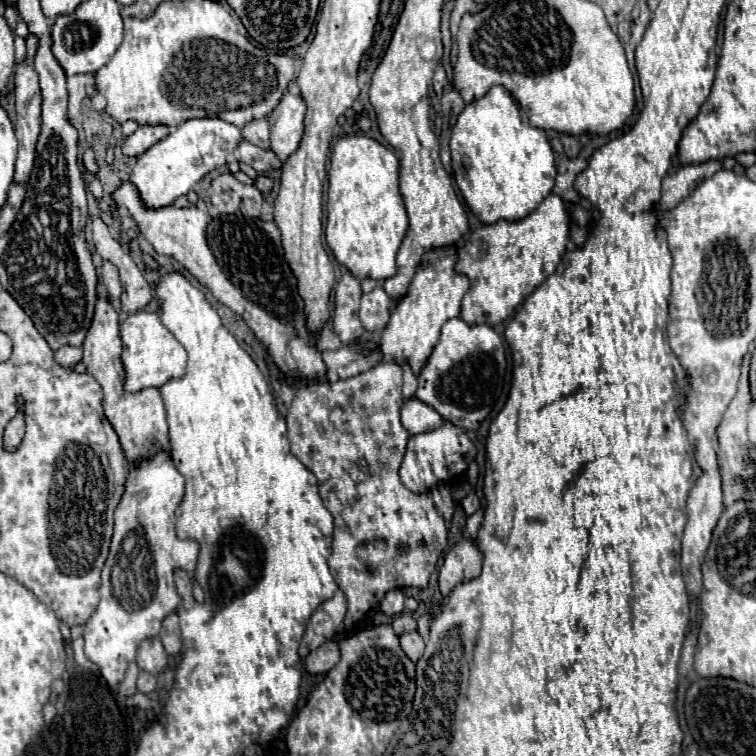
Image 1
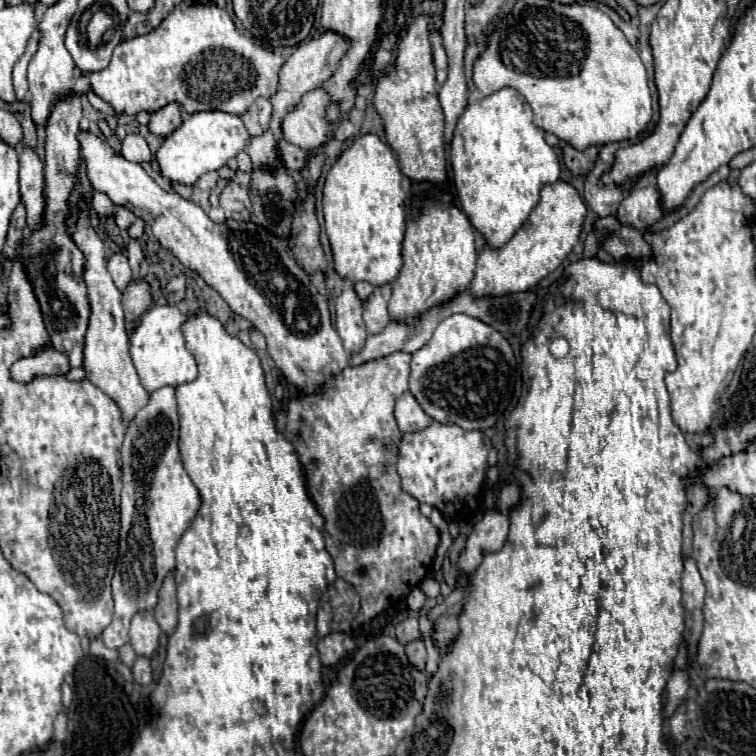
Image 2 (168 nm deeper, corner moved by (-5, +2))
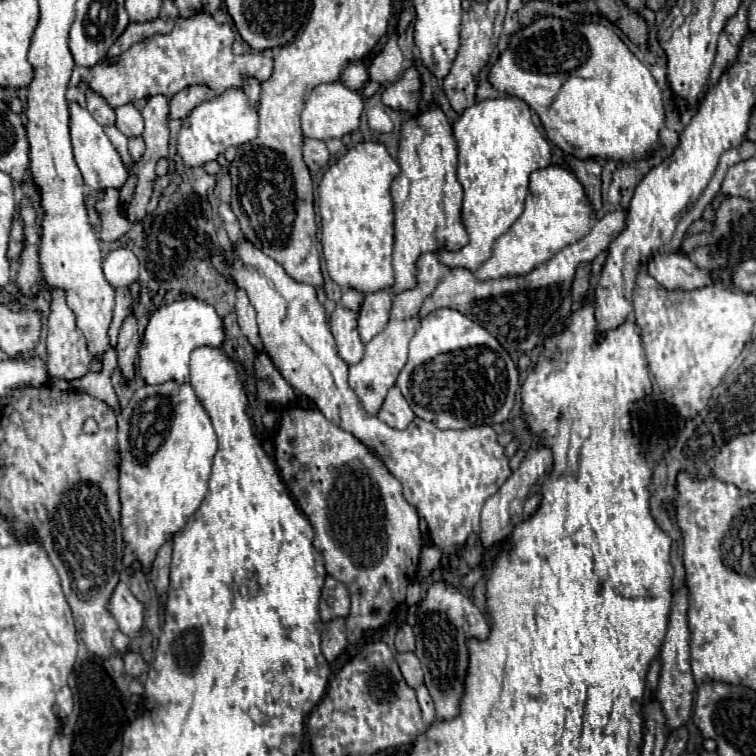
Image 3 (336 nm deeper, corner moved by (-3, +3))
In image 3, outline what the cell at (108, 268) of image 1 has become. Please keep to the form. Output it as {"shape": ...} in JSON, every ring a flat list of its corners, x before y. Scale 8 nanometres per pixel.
{"shape":[[119,247,111,251,103,261,103,273,105,279,117,289,123,285,131,285,137,281,139,275,139,261,133,251]]}

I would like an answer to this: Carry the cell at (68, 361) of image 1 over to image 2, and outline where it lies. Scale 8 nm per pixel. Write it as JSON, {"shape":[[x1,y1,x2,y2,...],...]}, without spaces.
{"shape":[[45,348,35,352,33,356,27,358,19,358,13,366,11,366,11,378,15,382,31,382,39,376,59,376,59,374,67,374,69,370,69,362,65,354,59,354,53,348]]}

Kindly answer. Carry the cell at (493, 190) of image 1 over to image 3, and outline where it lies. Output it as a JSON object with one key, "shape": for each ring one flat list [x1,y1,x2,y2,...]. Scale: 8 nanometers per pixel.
{"shape":[[497,97,497,99,483,99,465,109,453,125,453,137,457,141,459,165,457,165,457,179,463,185,463,223,469,233,467,247,447,253,439,253,439,261,447,267,465,267,475,271,481,267,493,253,493,243,517,221,523,213,525,197,529,193,529,175,537,169,545,169,551,165,551,149,547,139,537,131,531,121,529,105,519,97]]}

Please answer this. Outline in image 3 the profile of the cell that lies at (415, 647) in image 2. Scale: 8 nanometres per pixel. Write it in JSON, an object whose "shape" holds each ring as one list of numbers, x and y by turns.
{"shape":[[397,653,397,663,401,667,401,673,403,677,407,679,407,683,417,689,421,683,423,683,423,677,421,677,421,663,417,661,417,655,415,653]]}

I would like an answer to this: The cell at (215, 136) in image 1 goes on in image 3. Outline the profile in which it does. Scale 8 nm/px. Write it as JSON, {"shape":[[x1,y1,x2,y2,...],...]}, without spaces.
{"shape":[[229,89,223,95,203,101,185,119,177,135,177,155,187,167,203,167,225,153,227,147,237,147,257,137,257,111,249,105,247,95,241,89]]}

